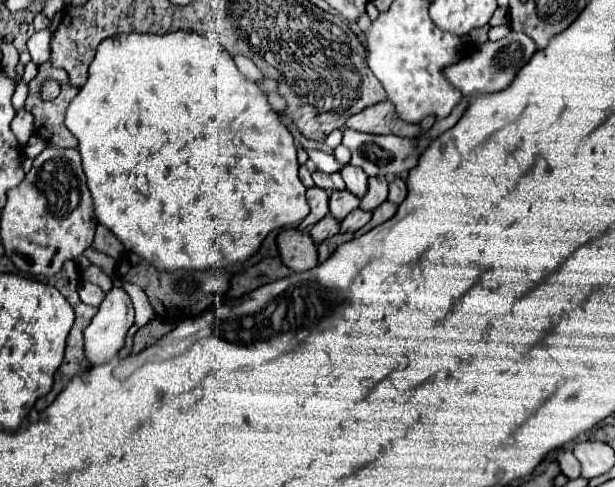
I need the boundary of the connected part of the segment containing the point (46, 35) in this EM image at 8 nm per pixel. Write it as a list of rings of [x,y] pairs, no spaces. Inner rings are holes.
[[[45,28],[45,30],[39,30],[35,32],[29,42],[27,42],[27,48],[29,48],[29,54],[31,54],[31,60],[35,64],[43,64],[49,60],[49,54],[51,54],[51,36],[53,36],[53,30],[51,28]]]

